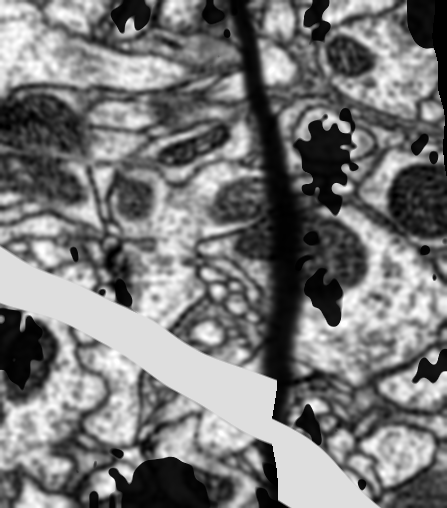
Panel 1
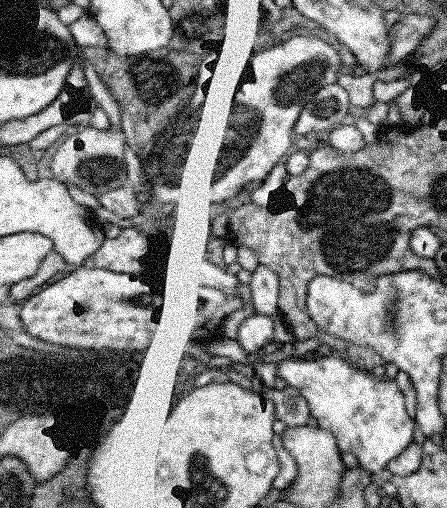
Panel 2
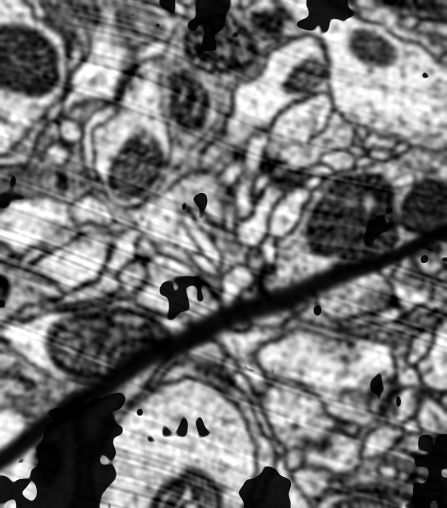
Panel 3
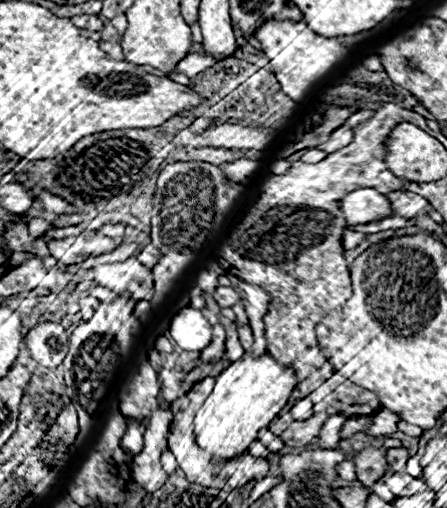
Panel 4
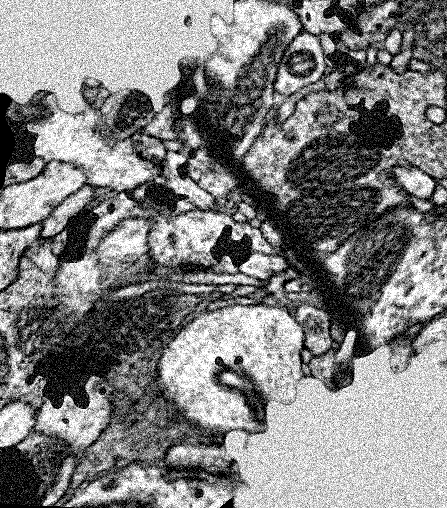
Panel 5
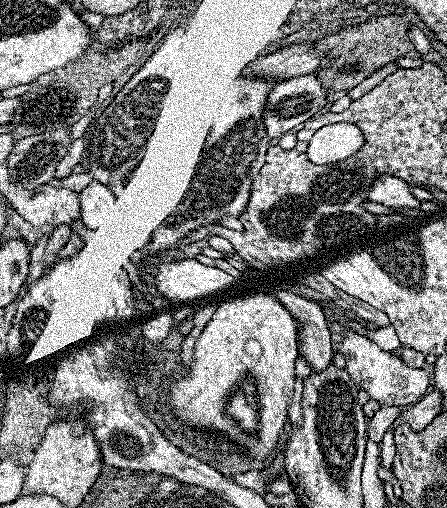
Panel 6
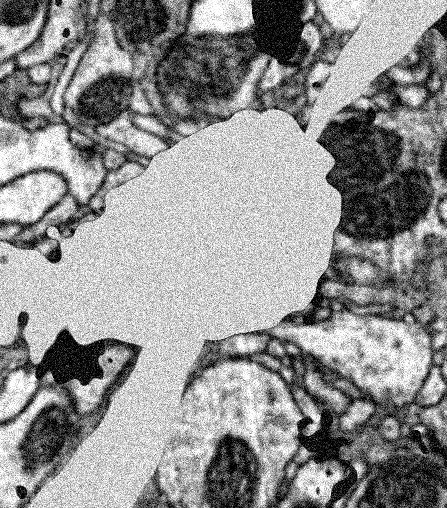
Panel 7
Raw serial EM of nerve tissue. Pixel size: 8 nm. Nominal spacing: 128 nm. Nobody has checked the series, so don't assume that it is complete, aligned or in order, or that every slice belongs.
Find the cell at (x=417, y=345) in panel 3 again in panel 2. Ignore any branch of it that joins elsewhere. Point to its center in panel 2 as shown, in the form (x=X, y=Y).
(x=408, y=388)

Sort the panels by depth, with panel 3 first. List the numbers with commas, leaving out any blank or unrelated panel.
3, 7, 2, 5, 6, 4, 1

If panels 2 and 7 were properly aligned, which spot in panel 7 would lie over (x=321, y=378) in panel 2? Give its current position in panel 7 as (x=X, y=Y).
(x=340, y=336)

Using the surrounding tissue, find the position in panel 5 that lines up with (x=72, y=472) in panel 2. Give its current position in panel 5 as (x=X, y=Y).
(x=126, y=413)

